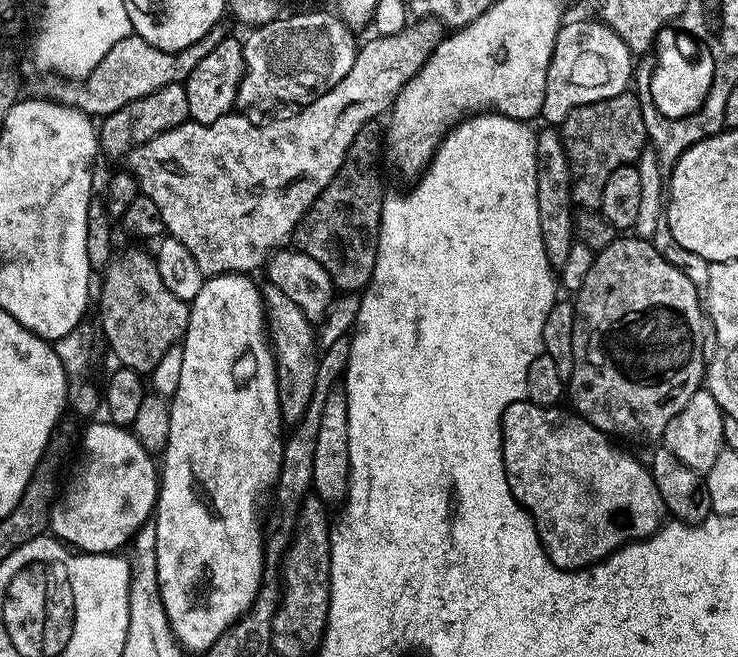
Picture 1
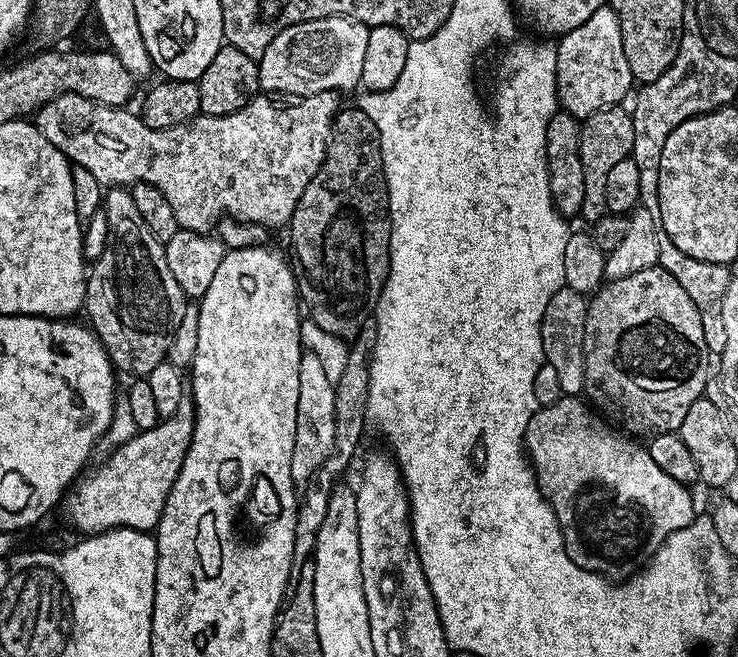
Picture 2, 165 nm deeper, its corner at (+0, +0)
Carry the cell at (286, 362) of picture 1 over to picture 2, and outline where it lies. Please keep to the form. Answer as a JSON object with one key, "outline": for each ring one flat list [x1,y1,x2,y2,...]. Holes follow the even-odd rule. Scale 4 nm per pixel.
{"outline":[[301,351,298,362,298,418,294,426,294,450,290,458,290,474,297,489,304,490,308,479,337,451,336,385,327,375,318,354]]}

